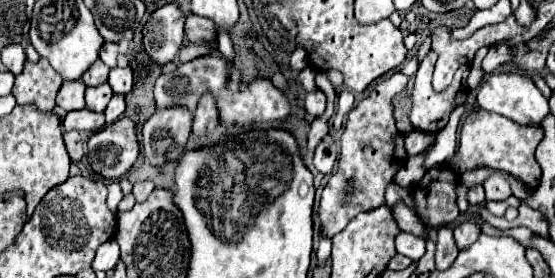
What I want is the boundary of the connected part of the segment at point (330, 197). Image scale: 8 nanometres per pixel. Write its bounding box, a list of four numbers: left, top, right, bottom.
[319,72,409,238]

